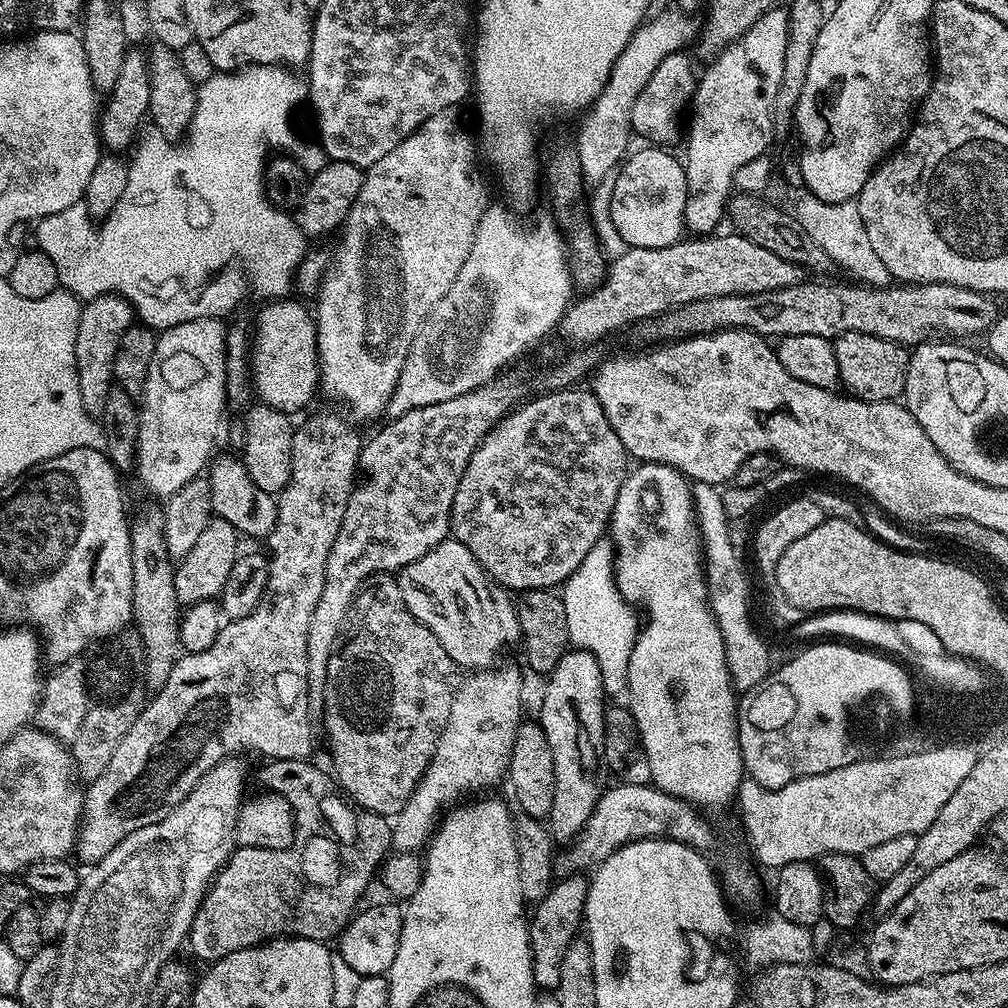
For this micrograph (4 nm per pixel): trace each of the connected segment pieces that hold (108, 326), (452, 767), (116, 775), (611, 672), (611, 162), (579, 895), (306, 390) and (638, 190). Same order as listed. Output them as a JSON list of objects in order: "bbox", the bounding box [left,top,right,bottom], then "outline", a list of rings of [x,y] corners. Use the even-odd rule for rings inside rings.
[{"bbox":[74,296,134,416],"outline":[[[99,296],[87,301],[80,309],[78,338],[74,346],[74,358],[78,370],[78,391],[82,394],[82,406],[92,416],[99,416],[106,410],[106,394],[113,388],[112,367],[120,349],[122,338],[134,324],[134,309],[123,296]]]},{"bbox":[391,667,524,851],"outline":[[[500,667],[473,671],[469,675],[472,677],[461,688],[459,685],[455,689],[450,718],[446,718],[446,730],[442,730],[432,751],[432,761],[404,809],[391,821],[395,851],[423,849],[429,843],[438,817],[449,806],[455,805],[463,797],[460,796],[463,792],[479,793],[476,792],[479,788],[492,788],[507,777],[508,759],[512,756],[514,738],[522,723],[524,680],[518,669]]]},{"bbox":[74,412,362,866],"outline":[[[320,412],[317,416],[312,416],[304,425],[297,427],[292,434],[292,473],[290,474],[290,482],[278,494],[276,501],[276,521],[274,522],[274,530],[267,536],[266,547],[267,555],[270,557],[268,561],[268,585],[264,591],[264,597],[258,602],[258,606],[254,610],[254,614],[250,614],[246,618],[238,618],[237,620],[228,620],[224,627],[220,629],[218,638],[214,638],[214,646],[210,646],[201,652],[189,652],[181,655],[176,661],[176,665],[170,670],[170,678],[166,678],[166,682],[155,693],[156,696],[147,701],[144,707],[140,709],[140,717],[134,722],[134,726],[130,726],[130,730],[126,730],[126,738],[122,738],[122,742],[118,742],[118,750],[114,750],[114,758],[110,758],[110,763],[107,764],[106,770],[102,770],[102,774],[98,774],[98,778],[91,781],[87,785],[84,792],[84,814],[80,818],[80,831],[76,833],[76,846],[74,849],[74,856],[81,865],[91,866],[99,862],[102,858],[106,858],[106,854],[110,854],[110,850],[114,850],[114,846],[118,846],[118,842],[122,842],[130,834],[134,834],[134,830],[142,830],[142,826],[150,826],[154,822],[158,822],[162,818],[166,818],[170,814],[170,810],[174,810],[174,806],[178,806],[178,802],[182,802],[190,794],[190,790],[194,790],[197,782],[214,767],[218,761],[225,759],[229,754],[240,754],[243,748],[249,748],[252,752],[261,752],[264,758],[268,760],[302,760],[311,757],[312,752],[312,720],[314,720],[313,713],[308,711],[308,667],[306,666],[306,642],[308,641],[308,631],[310,630],[310,618],[314,615],[314,606],[318,606],[318,598],[322,598],[322,582],[326,582],[326,562],[330,558],[330,550],[334,546],[334,538],[338,538],[338,530],[342,526],[342,517],[346,515],[346,506],[350,502],[350,494],[352,489],[356,487],[358,479],[358,465],[360,463],[360,450],[362,447],[362,436],[360,440],[360,432],[355,428],[357,425],[353,423],[347,415],[339,416],[336,412]]]},{"bbox":[560,538,640,695],"outline":[[[601,538],[598,543],[591,547],[590,553],[582,560],[574,574],[566,580],[560,594],[563,598],[563,606],[566,608],[566,624],[568,638],[573,647],[584,648],[594,654],[598,660],[599,669],[602,671],[602,680],[605,693],[620,695],[627,689],[630,654],[636,645],[639,636],[640,620],[636,618],[637,612],[633,605],[624,599],[624,596],[617,588],[615,576],[615,549],[611,541]]]},{"bbox":[575,10,698,185],"outline":[[[683,10],[671,11],[660,12],[656,17],[653,15],[637,28],[626,50],[618,54],[610,70],[610,78],[606,78],[602,94],[598,94],[592,107],[583,113],[584,121],[581,122],[580,129],[575,129],[585,185],[597,184],[608,170],[617,167],[625,159],[629,151],[628,136],[630,137],[632,127],[634,102],[638,102],[638,94],[642,94],[646,82],[650,82],[654,70],[662,63],[662,58],[670,58],[670,54],[687,49],[687,44],[697,39],[698,24],[692,21],[693,17]]]},{"bbox":[528,874,588,990],"outline":[[[568,874],[557,879],[552,888],[541,900],[535,901],[528,922],[528,941],[530,942],[530,958],[532,973],[537,989],[555,990],[558,977],[562,971],[562,957],[566,954],[566,946],[574,939],[582,928],[584,907],[588,897],[588,880],[580,874]]]},{"bbox":[250,298,320,414],"outline":[[[276,298],[256,316],[256,332],[250,336],[250,375],[252,377],[253,393],[263,403],[280,412],[297,414],[312,400],[312,395],[317,395],[320,383],[320,359],[316,349],[316,317],[299,304],[299,299]]]},{"bbox":[610,146,688,248],"outline":[[[640,146],[619,165],[618,180],[610,200],[615,229],[629,248],[661,248],[677,243],[685,231],[684,211],[688,187],[684,165],[660,146]]]}]

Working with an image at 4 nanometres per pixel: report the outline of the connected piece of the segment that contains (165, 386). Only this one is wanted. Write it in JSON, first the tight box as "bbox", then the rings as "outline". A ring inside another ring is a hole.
{"bbox":[135,318,228,496],"outline":[[[194,318],[173,328],[165,328],[157,335],[154,358],[150,362],[148,377],[139,401],[140,425],[136,447],[135,475],[140,475],[144,488],[156,496],[173,496],[196,476],[209,467],[217,451],[216,439],[220,436],[220,423],[228,404],[226,394],[226,338],[228,328],[223,319]]]}

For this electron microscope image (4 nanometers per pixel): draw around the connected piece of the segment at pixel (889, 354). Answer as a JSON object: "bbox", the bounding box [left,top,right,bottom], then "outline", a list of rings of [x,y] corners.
{"bbox":[835,332,909,402],"outline":[[[847,332],[835,337],[836,361],[838,362],[839,383],[845,384],[847,391],[857,400],[868,402],[882,402],[883,400],[899,401],[904,394],[906,374],[908,373],[909,349],[903,344],[895,344],[886,338],[874,338],[874,334],[861,332]]]}

